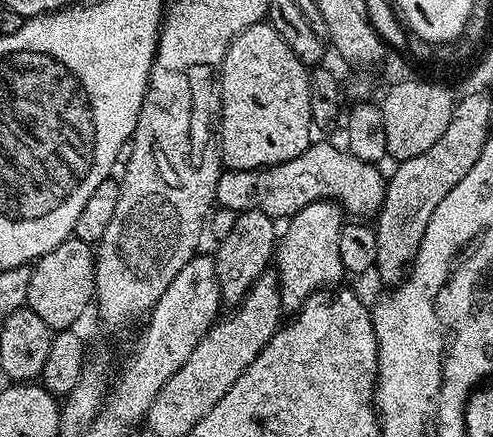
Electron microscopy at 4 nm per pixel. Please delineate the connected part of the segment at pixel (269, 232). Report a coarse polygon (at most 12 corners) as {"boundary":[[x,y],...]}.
{"boundary":[[242,211],[212,256],[222,304],[266,272],[279,238],[267,213]]}

